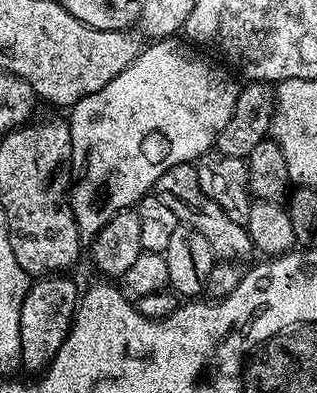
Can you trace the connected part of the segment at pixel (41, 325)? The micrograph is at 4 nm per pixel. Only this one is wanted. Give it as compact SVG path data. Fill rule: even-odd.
M60 273L39 277L31 281L30 290L24 296L24 304L20 308L20 366L26 370L45 370L68 336L80 305L80 289L66 277L70 276Z

